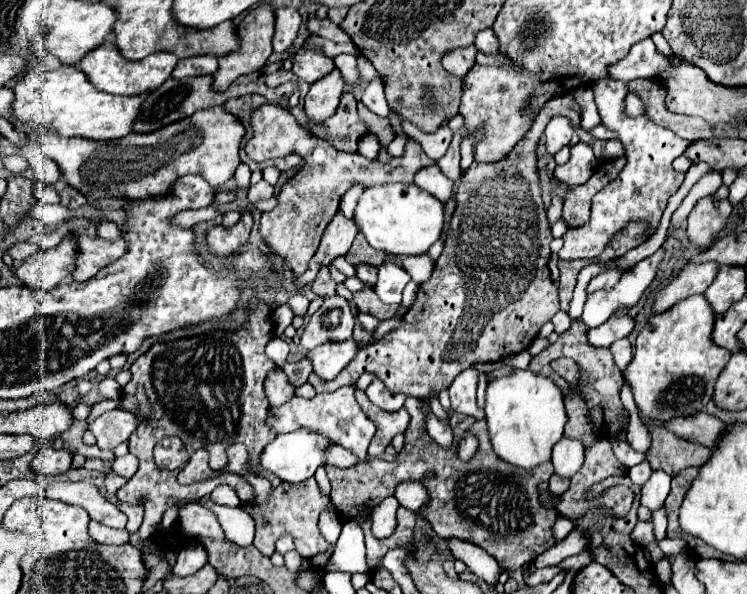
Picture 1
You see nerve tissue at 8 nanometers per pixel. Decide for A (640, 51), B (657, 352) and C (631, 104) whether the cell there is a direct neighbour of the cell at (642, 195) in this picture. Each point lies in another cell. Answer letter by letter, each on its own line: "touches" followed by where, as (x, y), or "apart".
A: touches (618, 79)
B: apart
C: touches (626, 111)

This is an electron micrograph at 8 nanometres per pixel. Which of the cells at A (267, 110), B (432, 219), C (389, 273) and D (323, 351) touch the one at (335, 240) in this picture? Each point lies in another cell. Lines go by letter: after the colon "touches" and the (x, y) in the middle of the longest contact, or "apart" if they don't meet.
A: touches (317, 247)
B: touches (355, 225)
C: apart
D: apart

